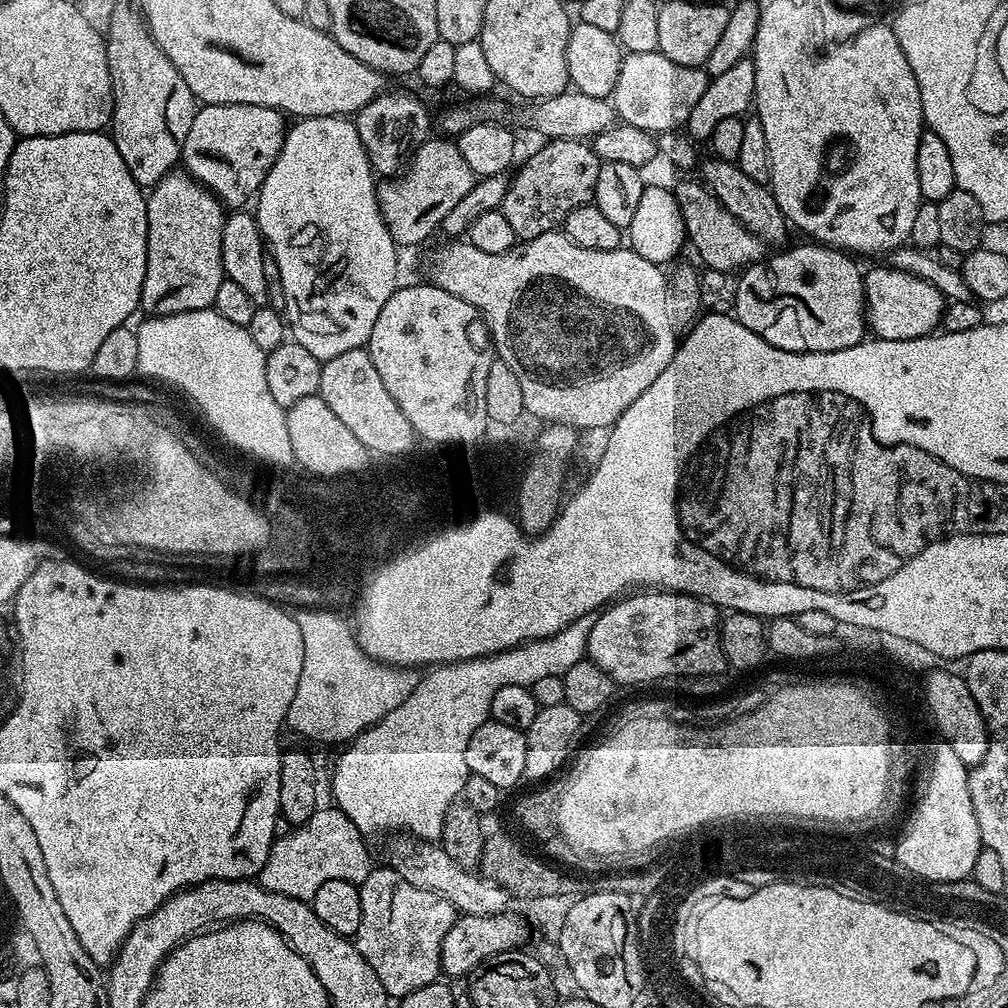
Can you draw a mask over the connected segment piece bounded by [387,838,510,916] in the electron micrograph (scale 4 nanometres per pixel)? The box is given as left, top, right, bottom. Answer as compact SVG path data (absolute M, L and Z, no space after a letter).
M392 838L388 844L387 863L406 882L437 892L456 907L457 913L466 916L502 916L509 911L510 894L501 884L483 874L458 866L452 854L440 847L439 843L415 838Z

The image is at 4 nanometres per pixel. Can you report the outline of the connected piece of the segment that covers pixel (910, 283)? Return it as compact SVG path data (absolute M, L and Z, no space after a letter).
M885 266L863 273L866 324L873 337L882 340L913 340L931 336L941 327L946 299L930 282L902 269Z

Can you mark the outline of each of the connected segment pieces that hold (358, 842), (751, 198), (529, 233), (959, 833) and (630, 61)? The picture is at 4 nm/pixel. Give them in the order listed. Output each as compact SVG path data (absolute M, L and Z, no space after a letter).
M319 807L306 823L289 831L292 833L273 841L266 865L256 877L264 889L310 902L323 882L338 880L359 886L369 877L374 862L370 860L365 837L340 808L324 807Z
M708 158L708 161L703 164L704 161L698 168L703 183L708 191L718 198L718 202L722 202L722 206L730 214L734 214L734 218L738 218L738 222L742 222L758 239L763 240L765 245L780 244L776 246L784 246L789 243L789 241L787 242L788 232L790 233L789 222L782 214L768 184L754 182L754 178L742 174L739 164L730 160Z
M551 140L541 143L542 146L521 166L511 173L508 189L502 198L498 211L510 222L510 230L514 230L517 241L527 242L538 238L538 234L546 234L557 226L563 225L566 214L583 204L594 201L594 186L598 186L598 170L601 161L594 154L591 143L581 140Z
M948 744L935 745L928 795L924 797L920 812L915 813L907 842L900 846L900 854L895 858L900 866L921 881L966 880L972 875L974 858L978 858L982 845L974 802L970 802L969 771L969 765L964 764Z
M660 51L630 52L618 70L618 82L610 97L616 115L630 126L659 134L683 129L690 118L690 110L698 98L706 94L710 77L703 67L691 68L670 62Z

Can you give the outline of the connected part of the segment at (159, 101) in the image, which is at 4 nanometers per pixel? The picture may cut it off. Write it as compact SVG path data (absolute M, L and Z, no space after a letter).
M124 2L117 3L104 41L112 79L110 135L134 182L141 189L151 190L181 163L198 101L174 62L154 42L143 15L133 5L132 8Z

